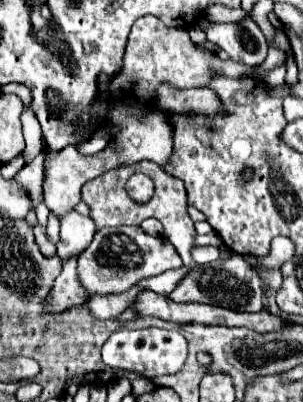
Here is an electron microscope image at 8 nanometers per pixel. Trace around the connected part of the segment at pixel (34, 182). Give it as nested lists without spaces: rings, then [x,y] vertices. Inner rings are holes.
[[[36,156],[32,160],[32,164],[24,166],[18,172],[16,180],[28,190],[28,194],[32,198],[32,206],[36,208],[36,204],[40,202],[40,182],[42,182],[42,160],[40,160],[40,156]]]

